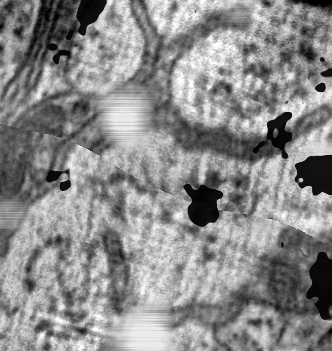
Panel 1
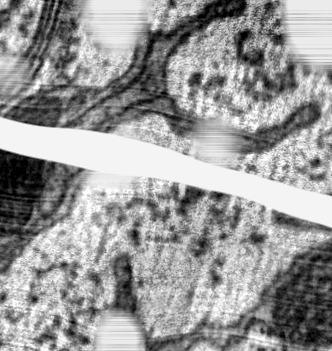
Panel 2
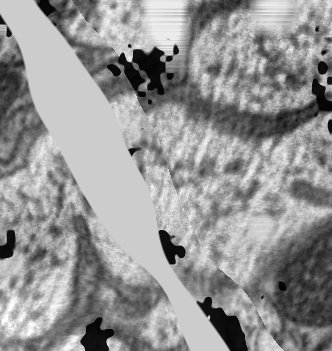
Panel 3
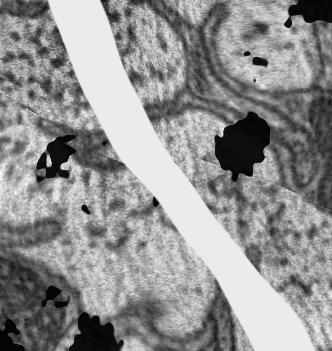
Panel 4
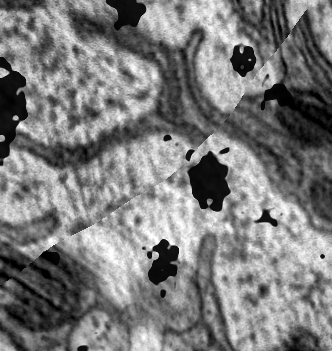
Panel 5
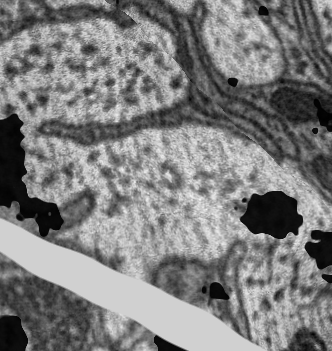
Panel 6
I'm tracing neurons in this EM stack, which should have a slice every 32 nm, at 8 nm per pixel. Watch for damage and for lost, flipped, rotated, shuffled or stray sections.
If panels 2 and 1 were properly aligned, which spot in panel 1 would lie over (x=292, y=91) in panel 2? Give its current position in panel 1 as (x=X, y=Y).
(x=302, y=97)

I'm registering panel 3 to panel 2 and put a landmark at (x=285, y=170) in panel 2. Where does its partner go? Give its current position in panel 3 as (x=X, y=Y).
(x=303, y=159)

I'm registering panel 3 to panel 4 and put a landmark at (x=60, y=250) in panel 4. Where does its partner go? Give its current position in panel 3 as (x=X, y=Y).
(x=285, y=210)

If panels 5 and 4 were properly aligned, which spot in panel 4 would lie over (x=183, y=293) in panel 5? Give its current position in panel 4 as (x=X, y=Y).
(x=194, y=317)

